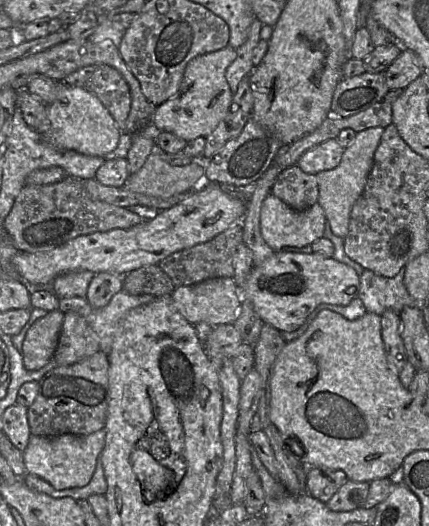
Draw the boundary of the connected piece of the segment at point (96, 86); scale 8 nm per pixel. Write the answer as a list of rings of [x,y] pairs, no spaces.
[[[102,63],[87,65],[67,75],[63,82],[94,94],[124,132],[131,95],[128,83],[117,69]]]

